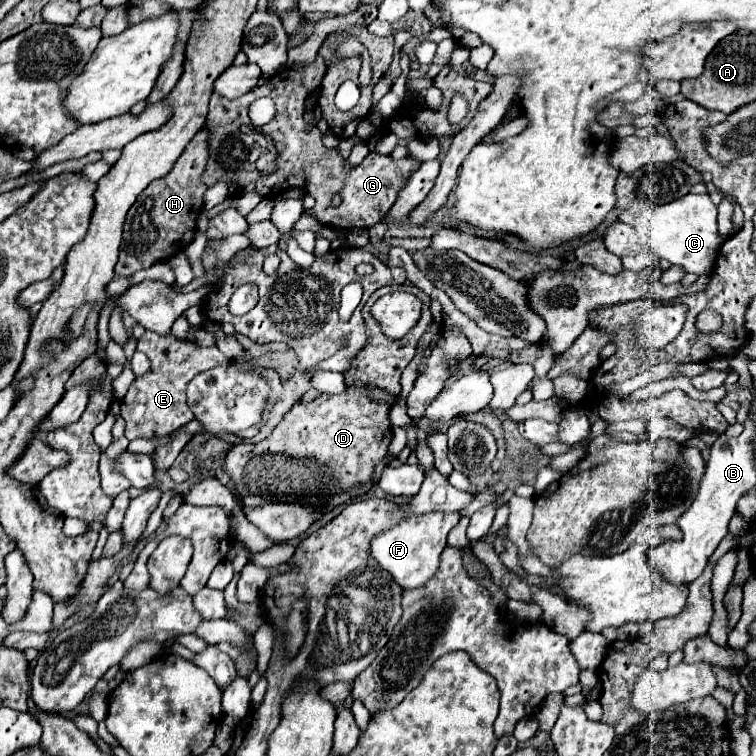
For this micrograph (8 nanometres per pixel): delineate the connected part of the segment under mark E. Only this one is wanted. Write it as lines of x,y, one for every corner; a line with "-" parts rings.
144,331
144,335
138,339
136,351
146,353
150,361
148,373
142,377
136,377
130,385
128,393
124,395
120,409
122,417
126,421
124,435
132,441
138,437
144,439
162,439
182,427
184,423
194,419
194,413
186,405
186,385
190,379
194,379
200,371
208,371
214,367
220,367
222,363
230,363
218,347
200,347
196,343
184,343
176,337
168,335
156,335
152,331

